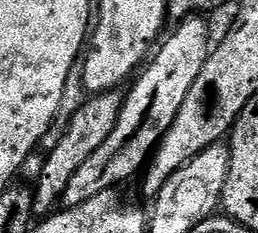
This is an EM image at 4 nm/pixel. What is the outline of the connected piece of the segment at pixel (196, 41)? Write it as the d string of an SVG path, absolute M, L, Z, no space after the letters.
M200 16L191 18L194 19L184 23L168 40L166 38L161 43L151 62L137 77L138 82L130 94L127 94L124 98L123 108L120 110L118 124L115 125L114 132L110 134L102 148L79 169L79 172L74 176L74 180L68 185L64 200L69 207L80 206L82 203L96 198L99 194L115 189L114 186L130 179L136 172L138 174L149 161L151 154L159 145L166 131L173 126L186 96L189 95L194 86L194 81L198 80L198 76L201 75L214 48L214 41L212 42L212 34L207 22L200 19L203 18Z

